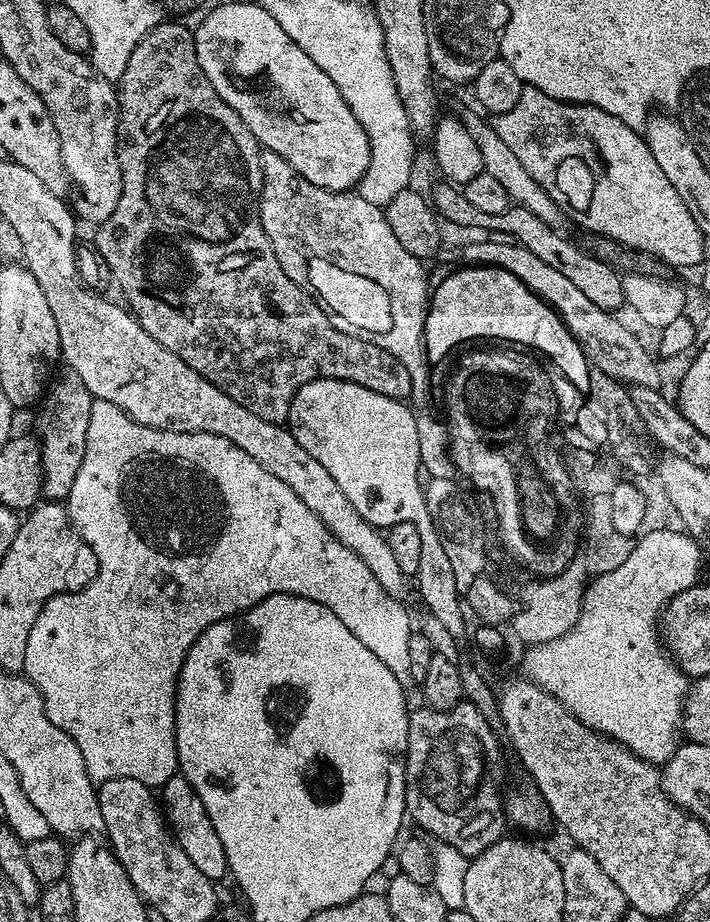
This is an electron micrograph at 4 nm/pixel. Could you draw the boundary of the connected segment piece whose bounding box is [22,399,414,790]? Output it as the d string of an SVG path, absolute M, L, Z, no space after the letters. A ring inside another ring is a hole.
M93 399L90 410L89 429L86 433L85 454L82 455L81 465L78 466L78 478L74 478L74 486L70 486L70 494L66 498L68 516L72 519L72 527L79 533L84 528L120 528L120 548L124 554L132 554L132 582L130 582L130 606L126 608L126 614L120 616L120 620L110 620L104 624L88 624L84 626L72 626L62 624L62 620L52 620L48 612L40 612L34 627L30 629L30 639L26 642L26 662L22 669L23 675L31 680L34 687L42 694L46 714L54 726L66 730L72 741L82 750L82 762L86 762L86 770L93 782L103 782L110 778L134 778L142 782L148 788L159 789L170 777L177 775L176 763L176 683L180 681L182 662L194 646L194 642L214 622L225 620L231 616L238 616L247 612L258 602L270 598L279 592L294 594L302 598L310 598L310 602L322 602L398 678L401 682L412 680L410 674L410 638L414 631L412 620L403 607L401 601L388 594L370 572L370 566L354 554L318 518L298 494L286 482L274 478L270 470L258 466L246 450L238 450L234 442L222 438L218 434L206 434L205 432L171 432L165 428L151 428L142 426L131 420L114 402Z

